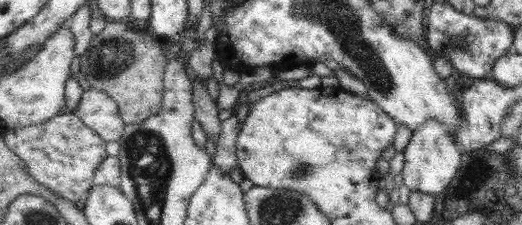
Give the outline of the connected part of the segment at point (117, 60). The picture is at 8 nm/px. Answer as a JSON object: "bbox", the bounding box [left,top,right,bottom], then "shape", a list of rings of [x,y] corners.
{"bbox":[80,20,168,127],"shape":[[[113,20],[109,21],[108,26],[100,34],[94,36],[88,50],[80,55],[81,72],[91,87],[112,96],[120,107],[120,115],[125,123],[136,127],[159,114],[164,99],[164,73],[168,63],[163,49],[157,45],[157,38],[152,30],[139,31],[132,26],[123,25],[123,21]]]}

